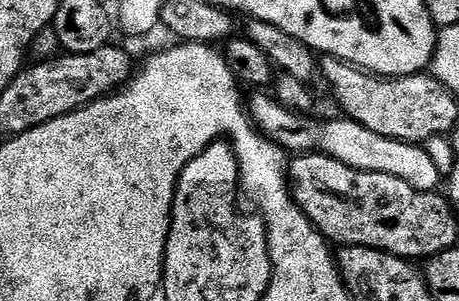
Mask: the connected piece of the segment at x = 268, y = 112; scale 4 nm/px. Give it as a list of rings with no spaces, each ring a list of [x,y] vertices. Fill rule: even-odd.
[[[271,94],[253,95],[256,96],[252,100],[249,98],[246,103],[253,123],[261,135],[275,141],[285,152],[329,155],[342,161],[342,165],[350,165],[350,169],[398,177],[398,181],[406,181],[406,185],[410,185],[415,191],[436,191],[439,183],[441,186],[442,176],[424,145],[381,137],[379,133],[366,129],[366,125],[358,125],[347,117],[332,119],[329,123],[323,123],[320,119],[308,119],[312,117],[283,107]]]

